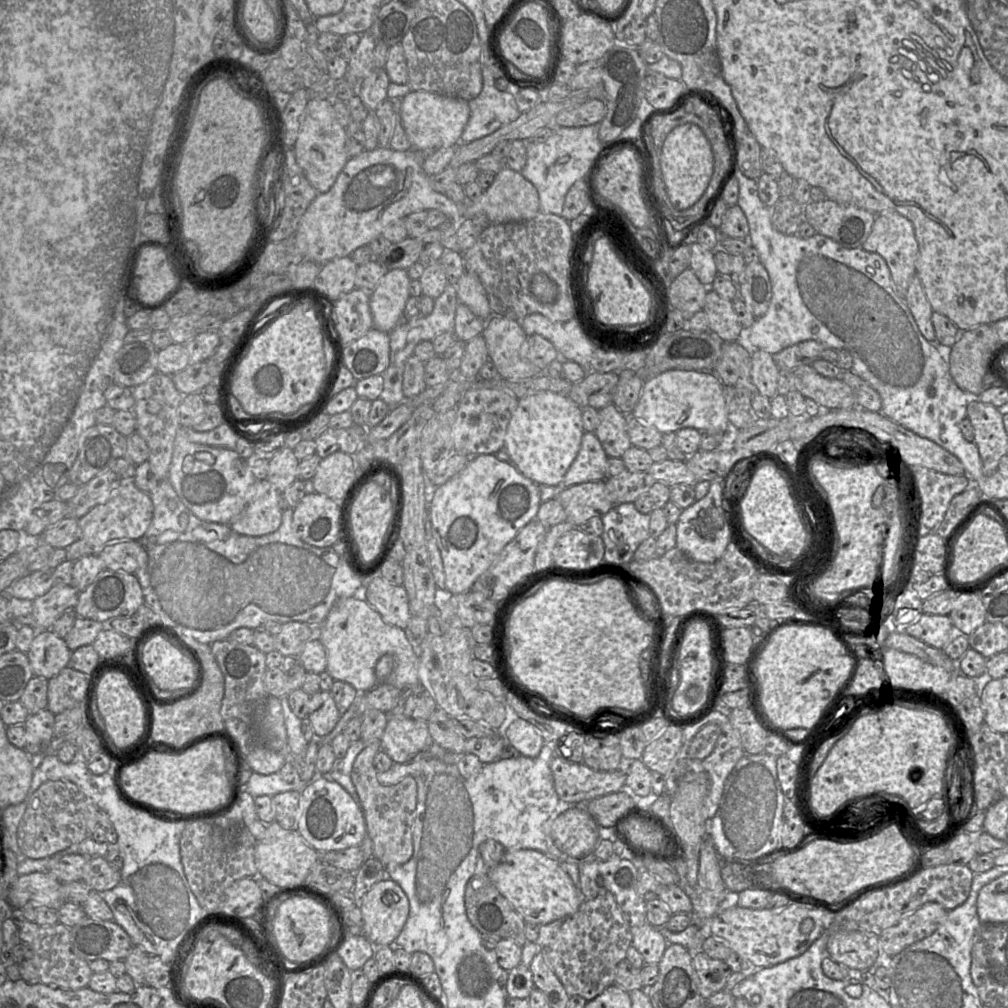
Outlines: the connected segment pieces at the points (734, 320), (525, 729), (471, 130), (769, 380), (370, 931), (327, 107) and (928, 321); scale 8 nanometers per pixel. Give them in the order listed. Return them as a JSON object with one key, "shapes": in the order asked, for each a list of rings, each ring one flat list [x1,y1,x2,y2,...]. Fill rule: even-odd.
{"shapes":[[[708,289,702,311,708,318,709,332,715,334,723,342,736,341,742,326,731,301,723,299,715,291]],[[521,718,515,719,507,727,505,742,518,750,522,756,531,758,536,757,544,745,544,739,539,730]],[[484,66,482,69,483,86,477,97,468,102,470,115,462,132,460,143,469,143,489,135,500,127,516,120,521,112,518,110,513,92,499,91,495,87,493,74]],[[758,350,751,355,751,360,751,380,754,393,772,399,777,395,780,371,773,360,773,355]],[[392,879,376,883,359,902,363,935,375,946,394,945,409,916,406,893]],[[308,100,294,144,294,154,297,164,318,194,329,191,349,160,345,128,339,124,335,117,332,100]],[[917,274,911,280,904,299,921,334,929,342,936,343,936,335,932,324,933,309]]]}

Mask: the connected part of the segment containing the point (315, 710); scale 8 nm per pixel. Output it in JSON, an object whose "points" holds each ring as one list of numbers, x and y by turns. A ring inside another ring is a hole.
{"points":[[318,691,309,700,308,718,316,737,325,737,335,728,340,713,329,691]]}

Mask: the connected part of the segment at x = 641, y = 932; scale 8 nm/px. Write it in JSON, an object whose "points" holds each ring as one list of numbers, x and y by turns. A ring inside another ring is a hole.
{"points":[[647,922,642,926,632,927,631,931,632,946,641,953,645,964,658,964,669,944,660,928]]}

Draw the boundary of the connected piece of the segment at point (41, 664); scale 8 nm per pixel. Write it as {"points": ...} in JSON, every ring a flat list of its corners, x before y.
{"points":[[46,630,34,637,27,658,33,675,49,680,69,666,71,653,64,638]]}

